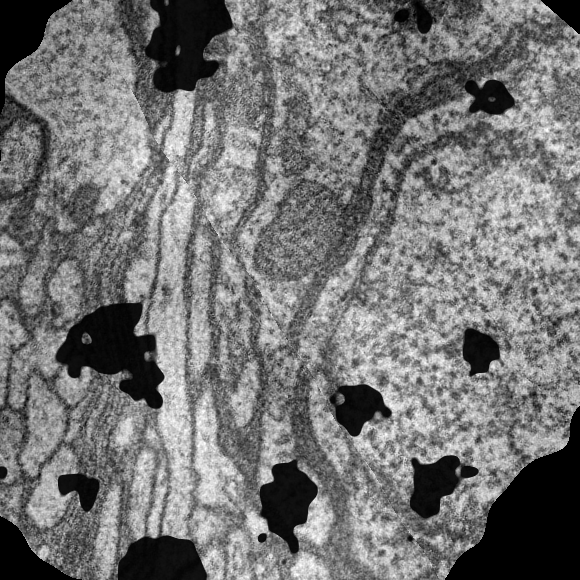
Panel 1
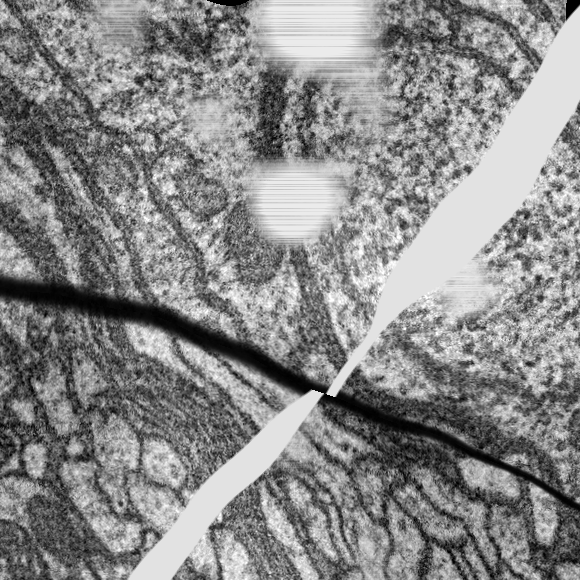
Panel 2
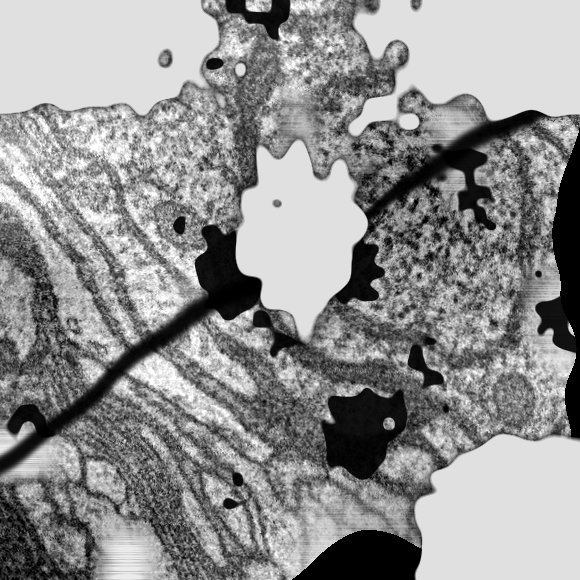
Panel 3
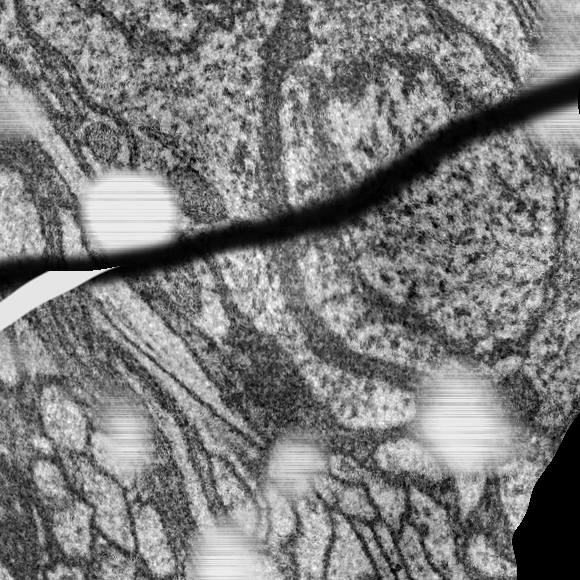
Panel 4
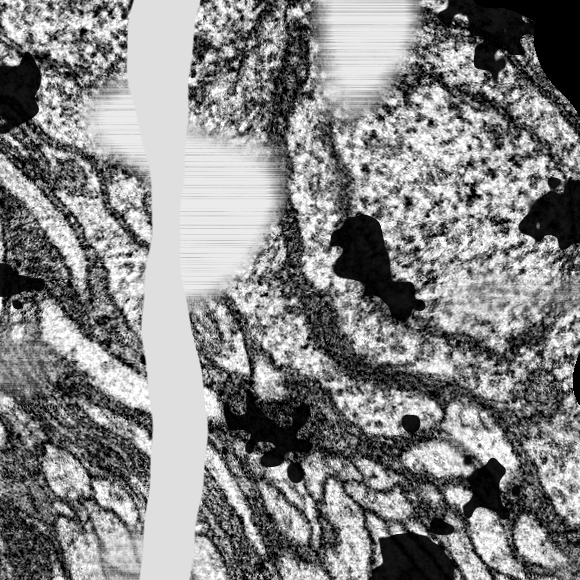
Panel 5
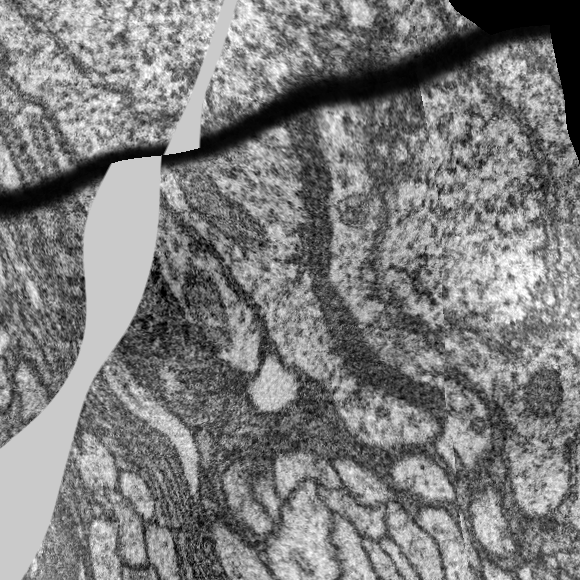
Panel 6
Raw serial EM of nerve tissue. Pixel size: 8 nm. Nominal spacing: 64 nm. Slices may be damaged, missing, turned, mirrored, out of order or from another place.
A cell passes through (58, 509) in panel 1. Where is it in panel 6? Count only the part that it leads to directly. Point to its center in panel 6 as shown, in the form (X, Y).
(161, 550)

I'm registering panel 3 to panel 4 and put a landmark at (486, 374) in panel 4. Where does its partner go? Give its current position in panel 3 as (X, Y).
(476, 368)

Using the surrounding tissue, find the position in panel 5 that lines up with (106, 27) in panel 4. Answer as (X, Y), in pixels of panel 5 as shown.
(50, 70)

